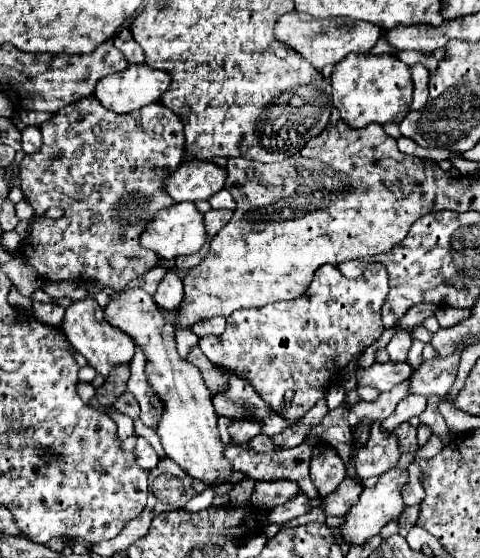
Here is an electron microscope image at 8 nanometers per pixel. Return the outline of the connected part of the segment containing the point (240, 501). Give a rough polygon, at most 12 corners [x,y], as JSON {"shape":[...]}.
{"shape":[[255,481],[237,483],[229,493],[231,505],[249,501]]}

